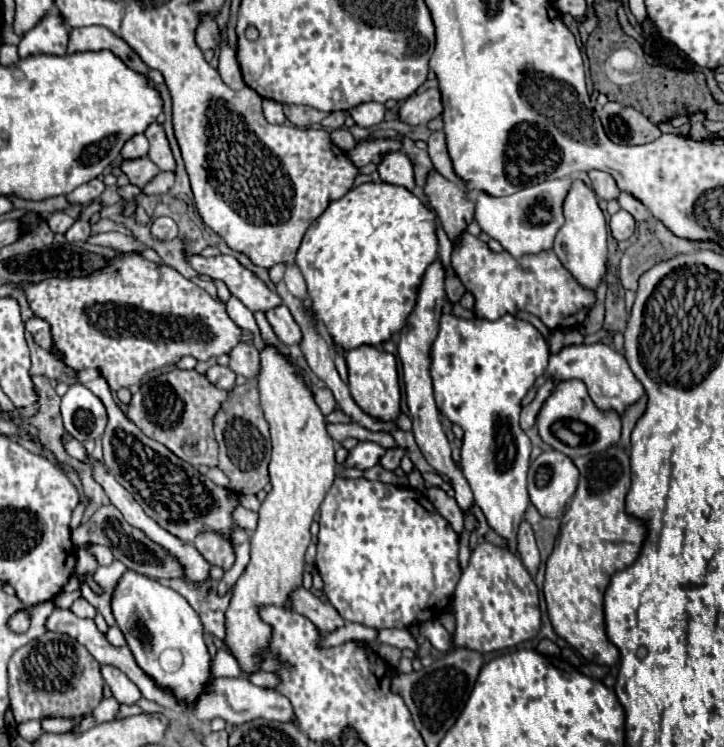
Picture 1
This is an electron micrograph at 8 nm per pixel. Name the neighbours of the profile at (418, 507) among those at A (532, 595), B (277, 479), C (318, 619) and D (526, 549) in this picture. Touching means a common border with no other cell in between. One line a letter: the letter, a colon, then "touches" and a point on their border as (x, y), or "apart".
A: touches (455, 587)
B: touches (325, 493)
C: touches (336, 610)
D: apart

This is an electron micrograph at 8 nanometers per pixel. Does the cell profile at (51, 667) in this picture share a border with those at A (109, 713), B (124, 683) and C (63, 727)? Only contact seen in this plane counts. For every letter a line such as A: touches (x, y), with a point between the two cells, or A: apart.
A: touches (93, 709)
B: touches (101, 674)
C: touches (61, 717)

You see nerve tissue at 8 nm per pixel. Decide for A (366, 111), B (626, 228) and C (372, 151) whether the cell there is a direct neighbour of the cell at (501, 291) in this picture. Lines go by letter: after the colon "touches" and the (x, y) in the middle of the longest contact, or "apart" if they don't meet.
A: apart
B: apart
C: apart

